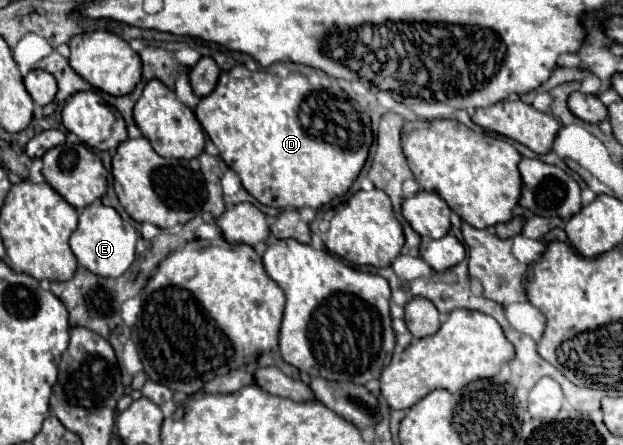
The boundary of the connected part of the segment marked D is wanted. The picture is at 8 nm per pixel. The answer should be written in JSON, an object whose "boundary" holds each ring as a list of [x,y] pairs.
{"boundary":[[[243,64],[221,72],[215,90],[199,100],[195,114],[217,146],[219,156],[239,174],[243,188],[257,202],[273,208],[309,206],[317,210],[333,198],[343,196],[363,168],[373,142],[369,116],[339,86],[327,90],[313,86],[307,76],[301,74],[279,78],[265,70],[251,72]]]}

